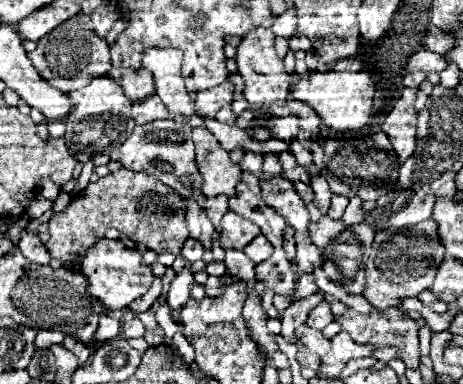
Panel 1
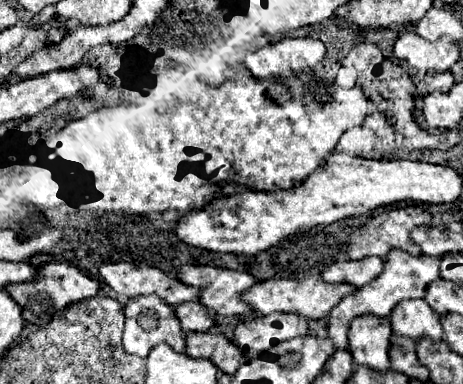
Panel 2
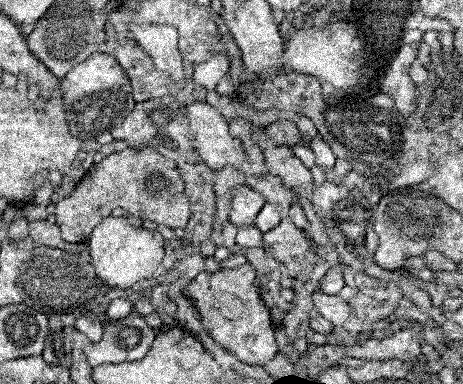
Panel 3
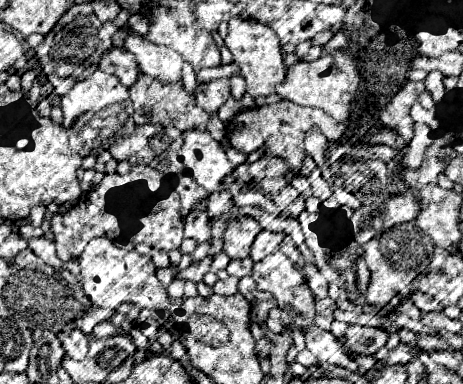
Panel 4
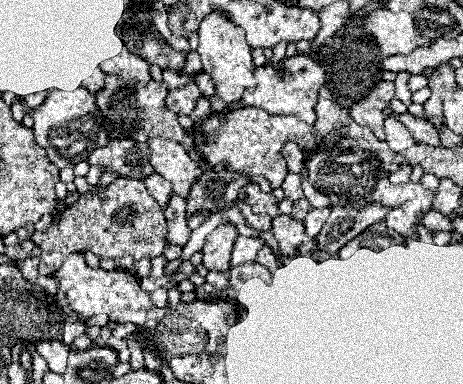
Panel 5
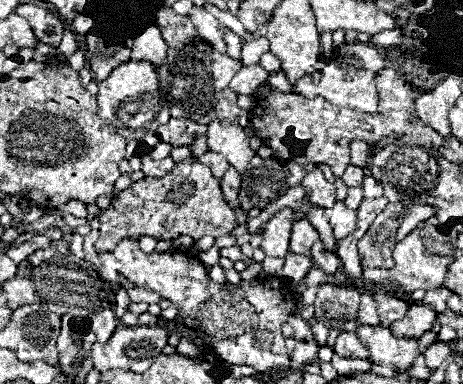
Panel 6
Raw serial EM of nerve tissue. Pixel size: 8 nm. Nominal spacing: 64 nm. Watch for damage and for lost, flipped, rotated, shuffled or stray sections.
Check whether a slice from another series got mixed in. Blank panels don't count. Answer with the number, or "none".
2

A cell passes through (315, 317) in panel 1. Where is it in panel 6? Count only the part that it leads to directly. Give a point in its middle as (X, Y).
(369, 315)

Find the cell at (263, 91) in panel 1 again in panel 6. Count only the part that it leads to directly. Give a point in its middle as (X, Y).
(293, 36)

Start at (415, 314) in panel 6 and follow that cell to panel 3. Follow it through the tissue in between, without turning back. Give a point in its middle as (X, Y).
(365, 313)

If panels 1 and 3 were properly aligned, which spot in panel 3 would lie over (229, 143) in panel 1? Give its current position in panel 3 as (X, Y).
(230, 115)

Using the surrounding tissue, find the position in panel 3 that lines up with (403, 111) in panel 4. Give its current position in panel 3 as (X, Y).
(401, 72)

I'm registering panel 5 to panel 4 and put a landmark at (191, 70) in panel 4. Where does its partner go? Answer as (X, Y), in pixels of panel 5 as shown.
(161, 80)

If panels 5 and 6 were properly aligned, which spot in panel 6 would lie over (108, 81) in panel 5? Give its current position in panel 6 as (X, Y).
(176, 60)

